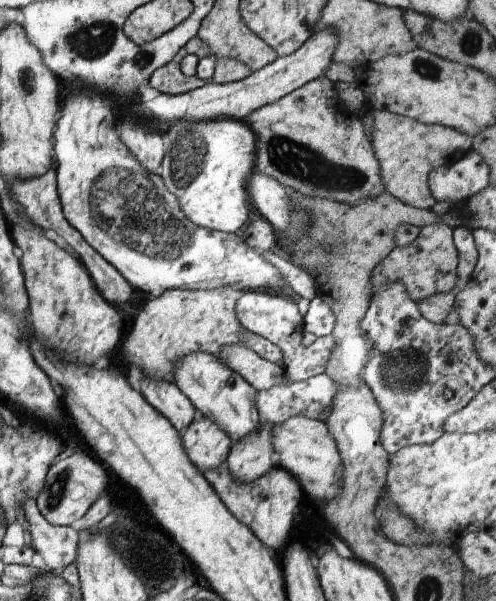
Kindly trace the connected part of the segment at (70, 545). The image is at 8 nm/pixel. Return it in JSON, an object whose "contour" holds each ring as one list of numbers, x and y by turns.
{"contour":[[27,497,23,509,29,522,33,549,49,567,60,568,76,562,81,534,72,526,51,525,37,507,36,500]]}

